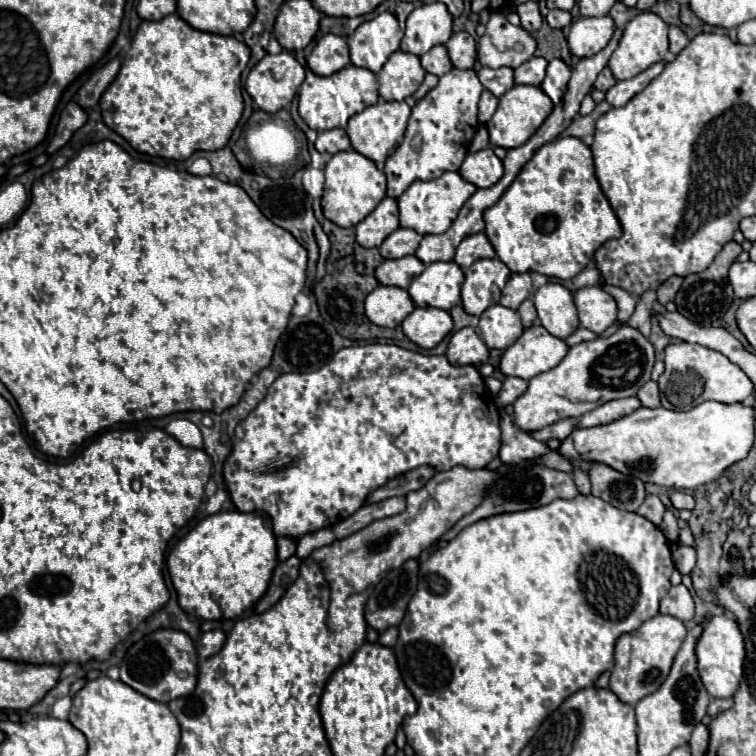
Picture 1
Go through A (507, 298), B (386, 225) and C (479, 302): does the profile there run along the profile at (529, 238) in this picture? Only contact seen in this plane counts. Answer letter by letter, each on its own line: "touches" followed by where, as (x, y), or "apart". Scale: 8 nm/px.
A: touches (543, 274)
B: apart
C: touches (504, 263)

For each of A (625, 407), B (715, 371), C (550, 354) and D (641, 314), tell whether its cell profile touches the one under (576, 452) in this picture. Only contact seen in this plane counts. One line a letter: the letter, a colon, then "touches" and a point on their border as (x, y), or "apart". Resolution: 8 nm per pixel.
A: touches (609, 422)
B: touches (700, 404)
C: apart
D: apart

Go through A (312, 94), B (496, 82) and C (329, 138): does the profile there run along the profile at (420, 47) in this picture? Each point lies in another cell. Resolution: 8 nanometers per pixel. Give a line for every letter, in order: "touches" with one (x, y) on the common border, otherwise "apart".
A: apart
B: apart
C: apart

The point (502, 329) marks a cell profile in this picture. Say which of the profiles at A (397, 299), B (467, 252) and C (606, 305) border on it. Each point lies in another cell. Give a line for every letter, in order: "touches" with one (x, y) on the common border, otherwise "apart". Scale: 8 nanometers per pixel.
A: apart
B: apart
C: apart

